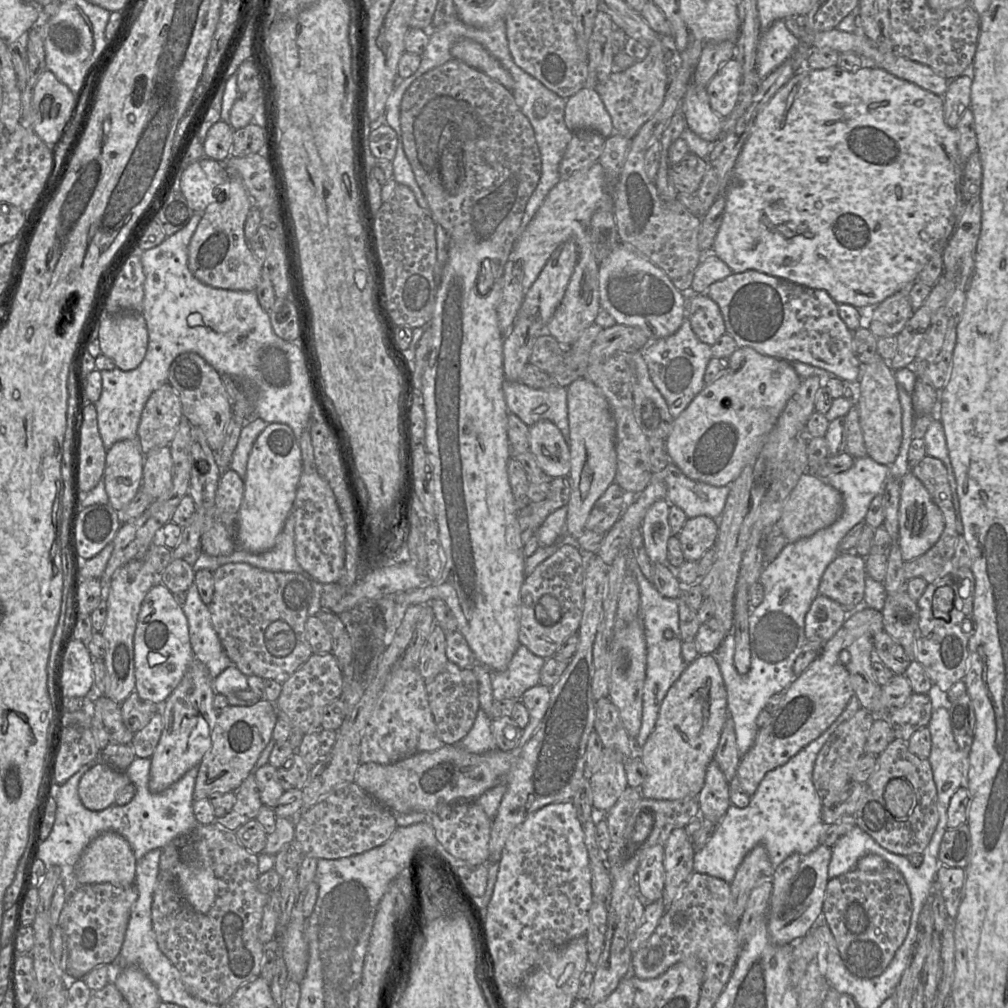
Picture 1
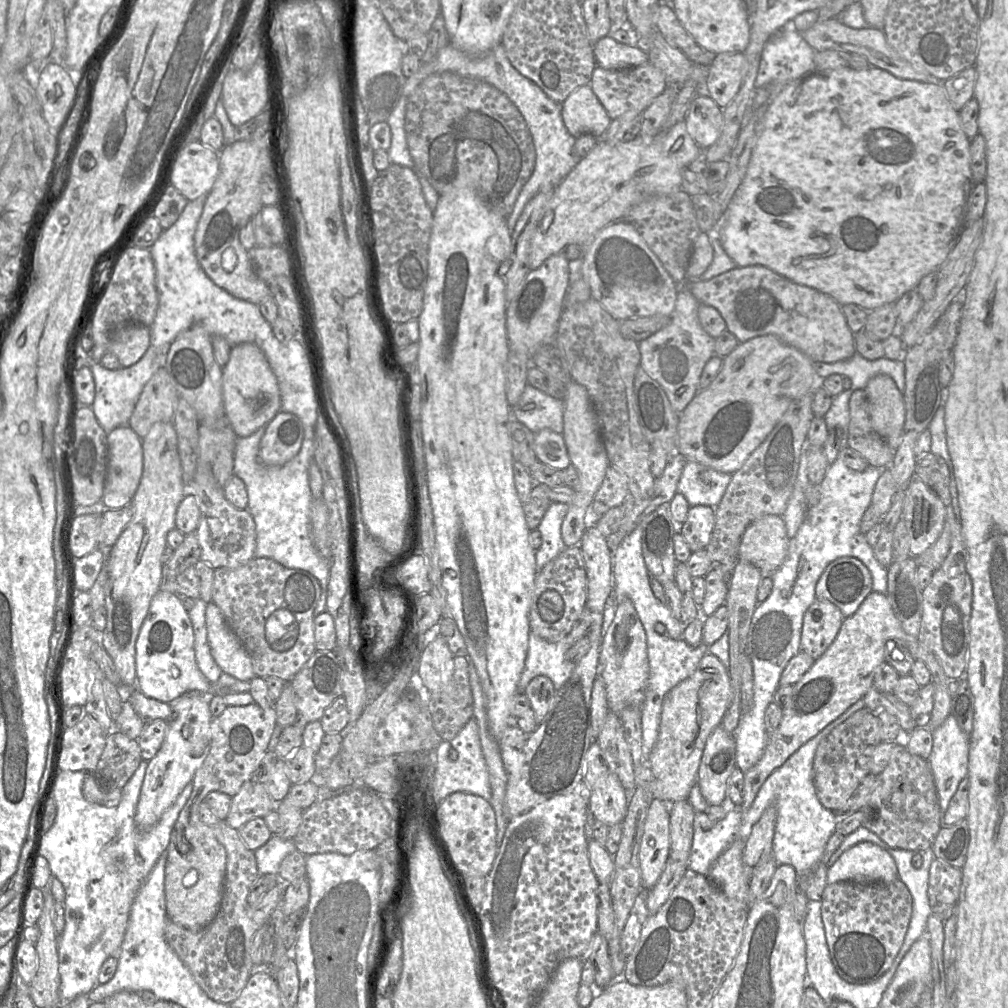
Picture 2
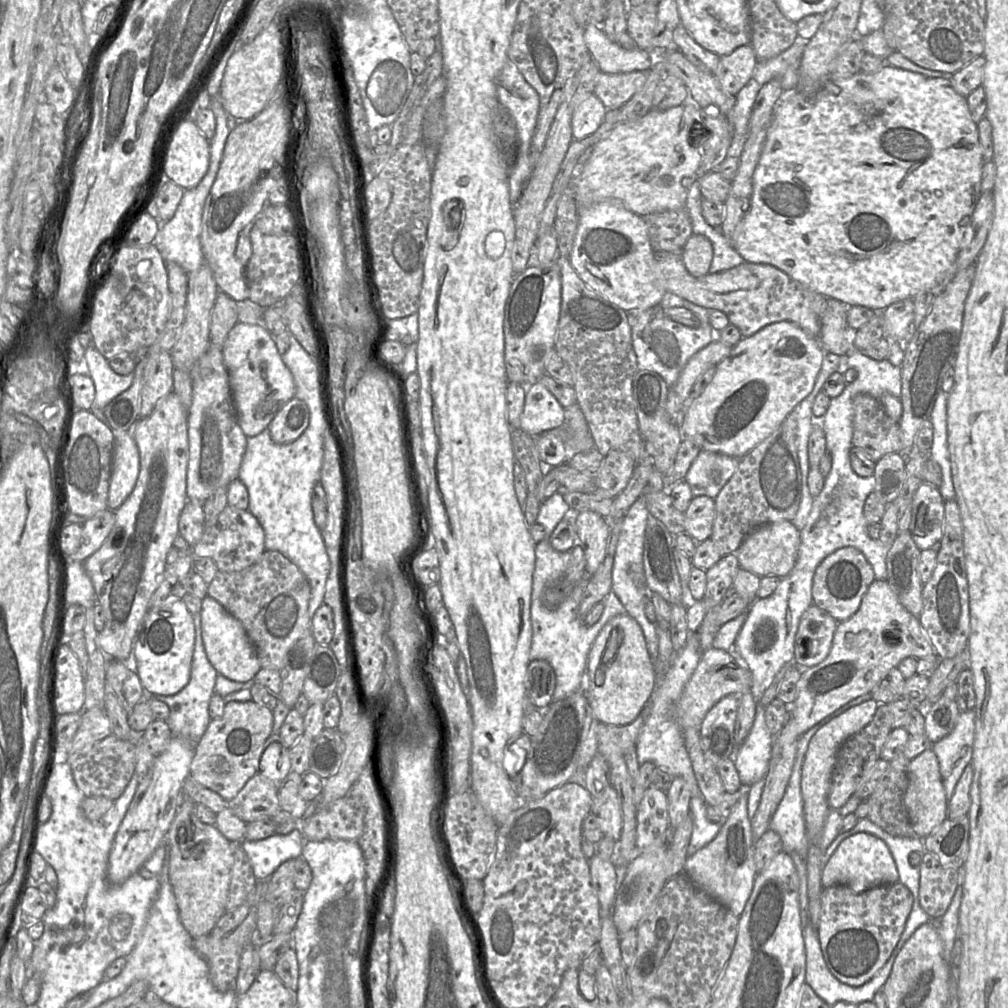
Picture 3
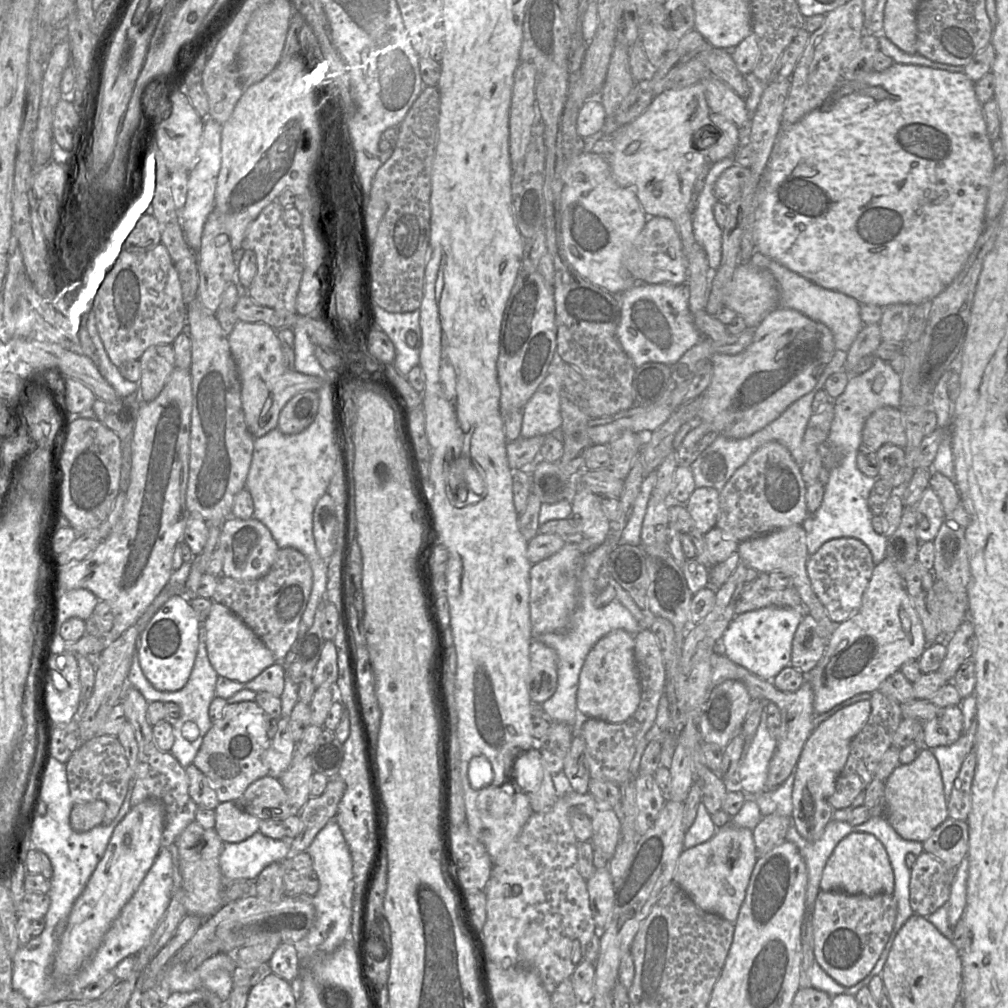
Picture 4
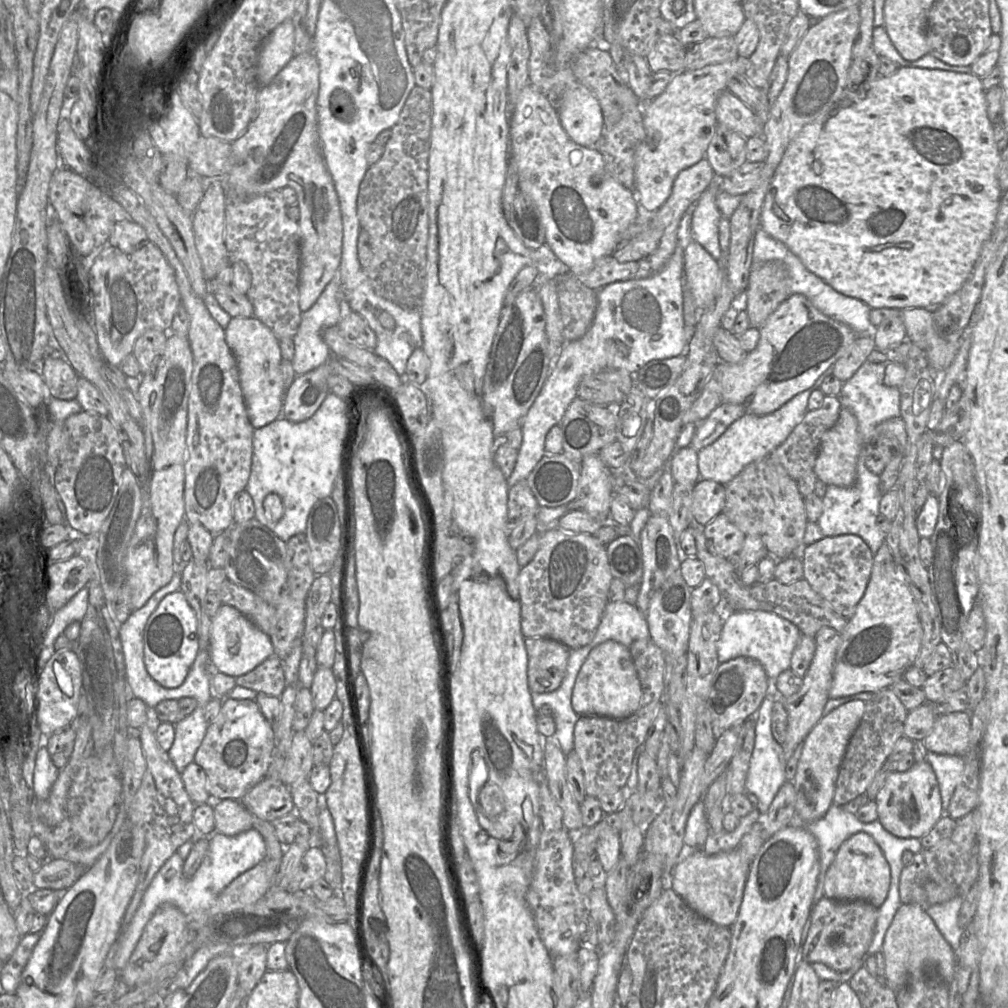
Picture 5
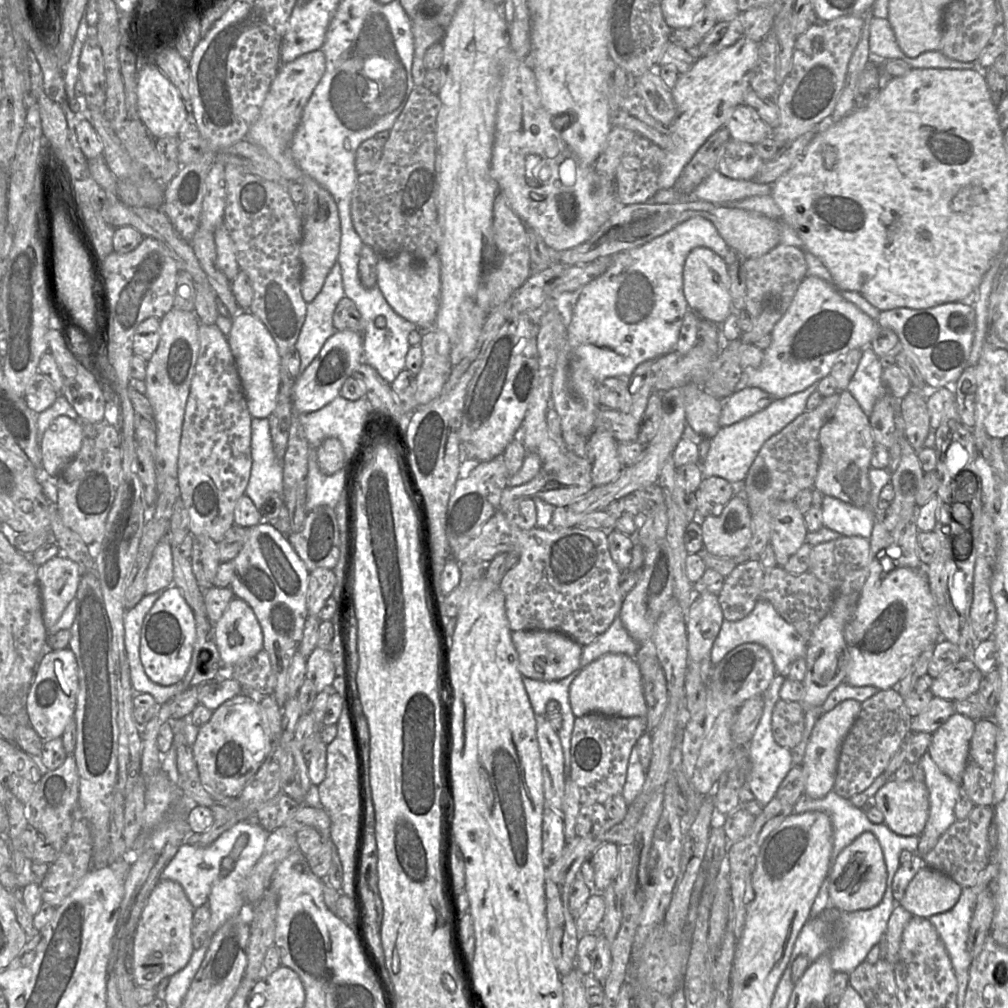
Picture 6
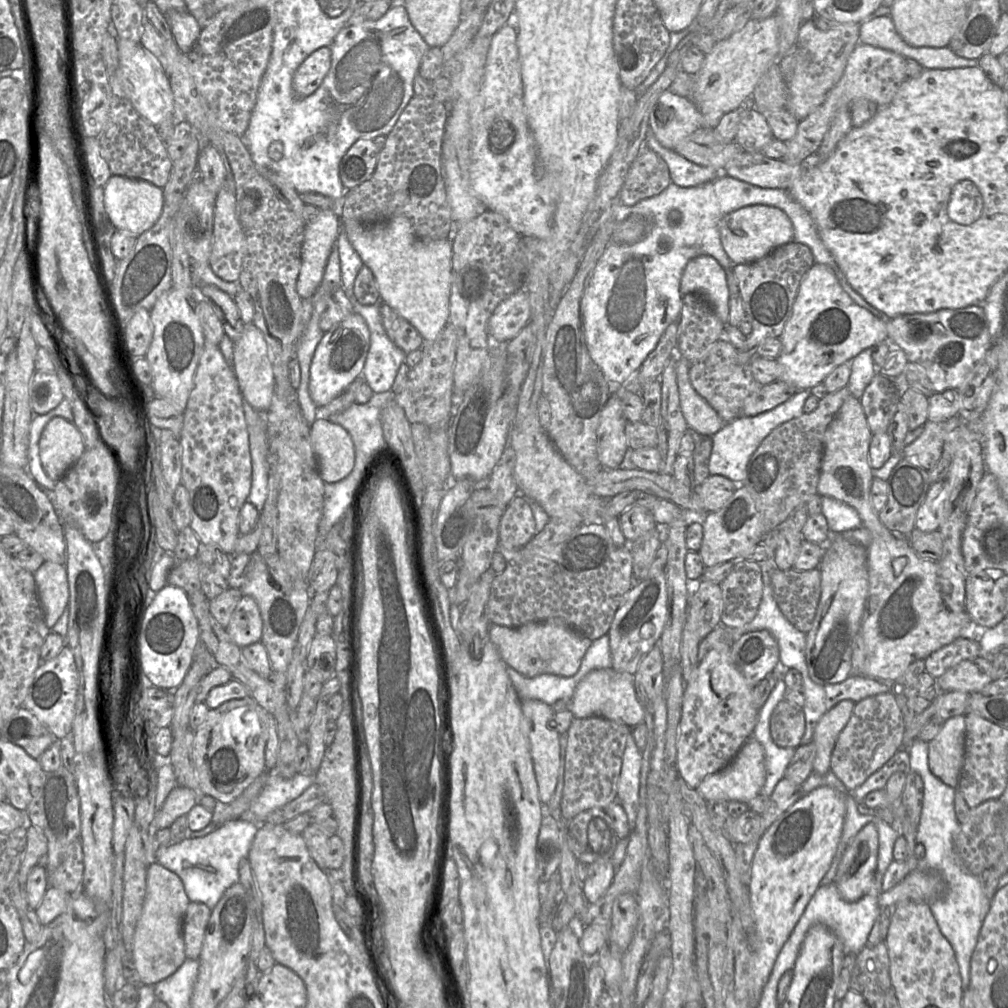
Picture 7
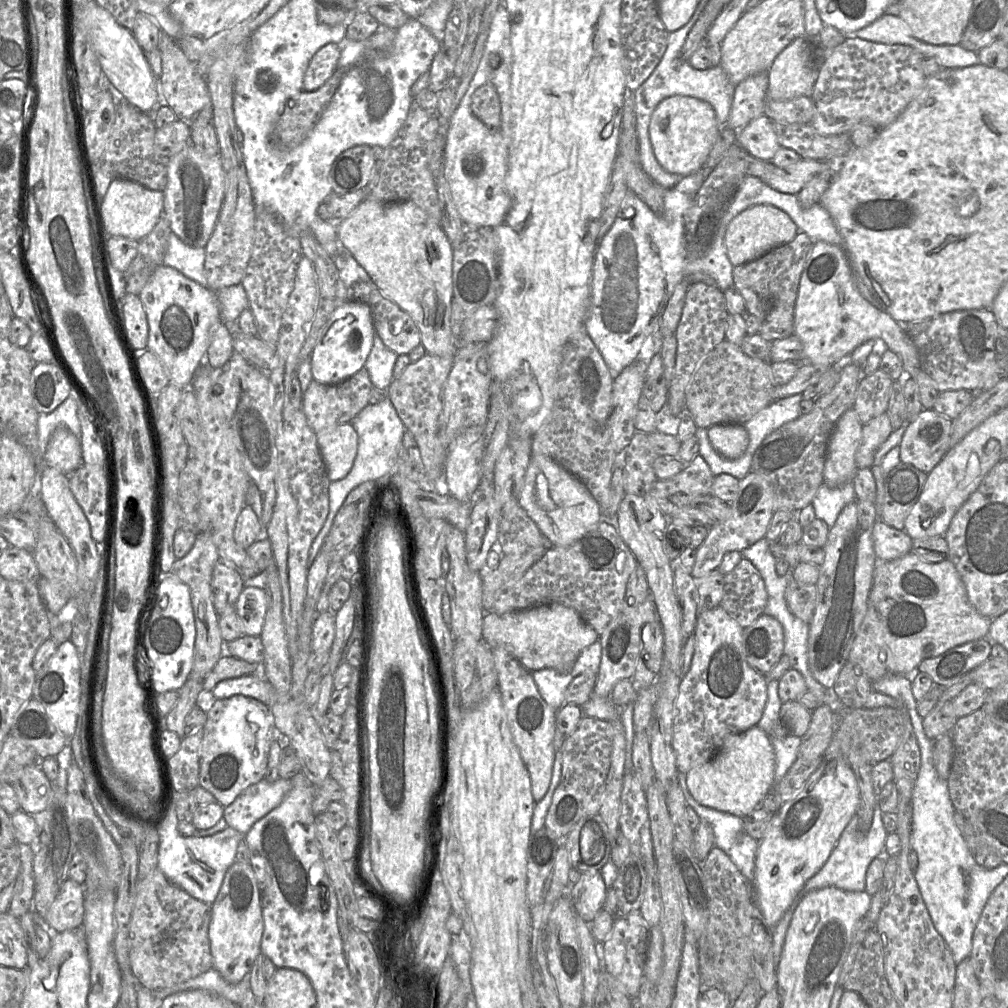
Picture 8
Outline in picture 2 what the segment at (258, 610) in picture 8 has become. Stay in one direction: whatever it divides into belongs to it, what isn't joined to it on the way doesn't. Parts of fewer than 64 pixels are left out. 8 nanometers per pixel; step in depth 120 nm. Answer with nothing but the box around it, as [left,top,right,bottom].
[206,602,256,681]

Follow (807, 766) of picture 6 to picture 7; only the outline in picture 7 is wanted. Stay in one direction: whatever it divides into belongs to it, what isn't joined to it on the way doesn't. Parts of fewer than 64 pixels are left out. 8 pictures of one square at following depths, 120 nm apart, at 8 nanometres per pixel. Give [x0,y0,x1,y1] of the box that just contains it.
[813,700,855,775]

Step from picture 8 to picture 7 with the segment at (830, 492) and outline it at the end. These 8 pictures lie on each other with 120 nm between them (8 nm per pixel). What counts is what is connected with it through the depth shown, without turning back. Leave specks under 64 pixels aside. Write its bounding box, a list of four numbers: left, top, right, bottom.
[821,496,863,533]

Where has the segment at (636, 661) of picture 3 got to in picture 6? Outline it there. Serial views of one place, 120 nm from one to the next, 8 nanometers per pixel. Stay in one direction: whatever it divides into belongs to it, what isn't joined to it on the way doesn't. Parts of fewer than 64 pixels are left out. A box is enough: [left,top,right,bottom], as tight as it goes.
[569,653,647,718]

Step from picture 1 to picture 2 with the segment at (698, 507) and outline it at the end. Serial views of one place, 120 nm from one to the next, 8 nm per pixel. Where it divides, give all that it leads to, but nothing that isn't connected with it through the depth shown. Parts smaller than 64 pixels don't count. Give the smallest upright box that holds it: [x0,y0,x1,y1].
[677,461,732,508]

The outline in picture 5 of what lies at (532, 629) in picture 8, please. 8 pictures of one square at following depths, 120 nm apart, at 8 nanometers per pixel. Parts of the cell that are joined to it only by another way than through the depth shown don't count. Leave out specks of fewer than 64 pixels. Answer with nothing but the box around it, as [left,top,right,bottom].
[525,638,570,693]

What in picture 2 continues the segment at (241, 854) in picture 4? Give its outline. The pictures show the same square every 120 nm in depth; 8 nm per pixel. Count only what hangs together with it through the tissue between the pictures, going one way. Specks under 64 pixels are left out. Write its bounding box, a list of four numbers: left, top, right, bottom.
[254,835,295,875]

